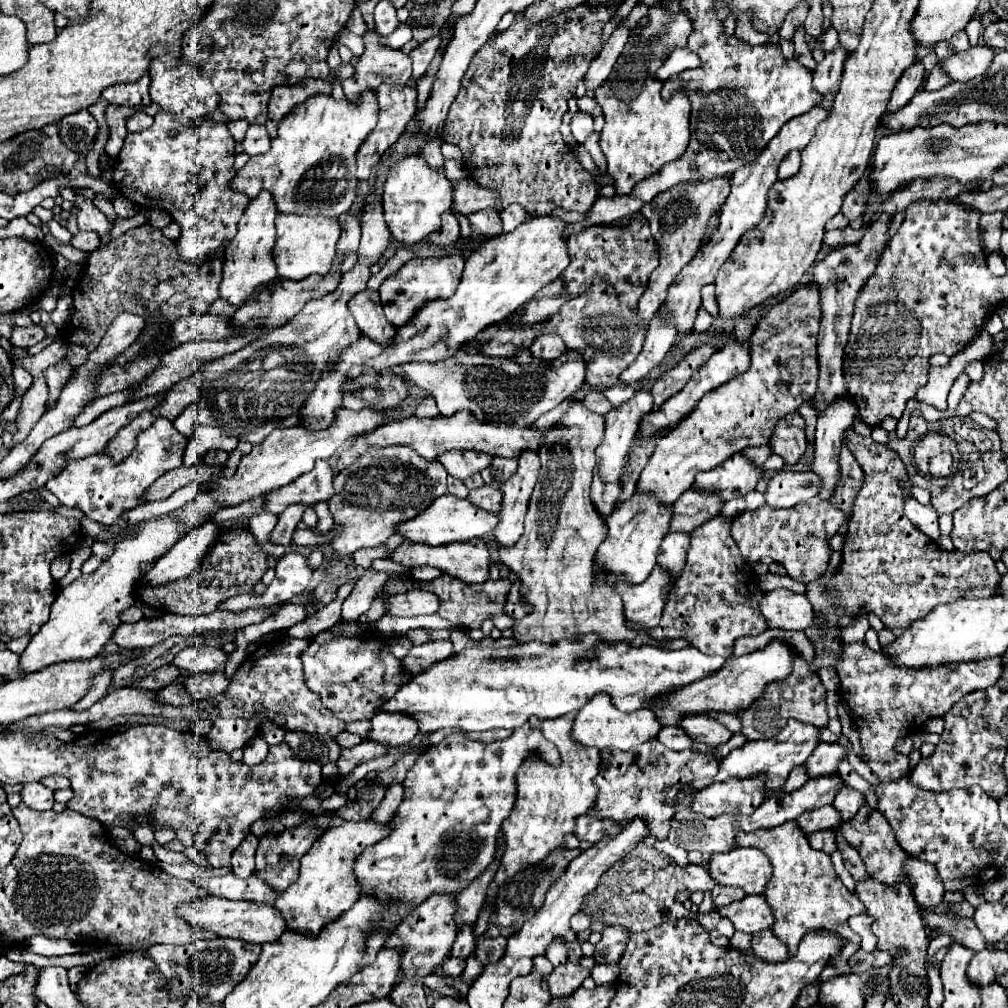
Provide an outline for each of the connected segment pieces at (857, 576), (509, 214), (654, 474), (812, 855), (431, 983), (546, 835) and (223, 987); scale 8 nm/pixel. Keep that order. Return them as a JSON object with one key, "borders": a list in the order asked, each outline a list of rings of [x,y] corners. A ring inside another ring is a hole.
{"borders":[[[[853,428],[845,430],[843,442],[855,456],[865,478],[861,490],[857,492],[847,524],[845,544],[841,550],[843,564],[839,572],[831,578],[821,578],[809,584],[807,590],[807,598],[813,610],[829,616],[831,624],[825,638],[819,638],[819,630],[815,626],[805,630],[807,638],[815,646],[813,672],[823,666],[833,666],[841,654],[841,628],[837,626],[835,612],[845,612],[849,616],[875,612],[881,622],[897,636],[909,626],[909,622],[923,618],[939,604],[949,604],[959,598],[993,596],[993,586],[997,586],[997,578],[1001,578],[995,568],[995,560],[989,554],[961,554],[941,550],[931,538],[927,538],[909,522],[909,518],[903,514],[903,502],[909,498],[909,494],[897,486],[899,480],[909,482],[909,478],[903,462],[891,448],[877,444],[873,438],[855,434]],[[825,590],[835,598],[825,598]]],[[[511,204],[507,208],[501,210],[501,220],[503,220],[503,232],[513,232],[521,222],[525,222],[529,218],[529,214],[519,206],[519,204]]],[[[815,282],[801,286],[787,300],[775,304],[755,326],[749,350],[751,350],[751,366],[745,374],[729,380],[725,386],[711,390],[705,394],[697,406],[671,430],[665,438],[659,440],[651,460],[641,472],[637,492],[649,492],[661,498],[663,502],[675,502],[685,490],[689,490],[695,482],[695,476],[705,470],[713,470],[733,454],[749,448],[769,444],[769,434],[773,426],[785,414],[797,410],[803,402],[813,398],[813,390],[817,390],[817,334],[821,324],[821,304],[819,304],[819,286]]],[[[785,822],[773,830],[741,832],[741,834],[737,834],[735,846],[759,848],[771,860],[773,876],[771,876],[771,884],[765,886],[763,896],[769,902],[773,916],[775,916],[775,924],[771,926],[771,932],[781,942],[785,942],[789,958],[795,956],[797,944],[801,942],[801,938],[807,932],[827,930],[827,932],[837,934],[845,942],[841,946],[841,952],[837,956],[829,958],[827,966],[837,968],[839,976],[851,974],[849,958],[859,950],[861,938],[857,938],[857,934],[849,928],[847,918],[853,914],[863,914],[865,906],[855,894],[851,894],[843,886],[839,876],[835,874],[829,854],[821,854],[819,850],[813,850],[807,842],[807,836],[799,830],[799,826],[795,822]]],[[[429,974],[429,978],[425,978],[425,980],[423,980],[423,984],[425,984],[425,986],[429,986],[431,990],[441,992],[443,996],[455,996],[455,998],[463,998],[461,994],[457,994],[455,990],[451,990],[451,988],[445,984],[445,978],[443,978],[443,976],[439,976],[439,974]]],[[[553,718],[549,722],[535,722],[533,728],[539,728],[547,740],[551,740],[561,754],[561,766],[545,766],[539,758],[529,758],[525,766],[521,766],[517,774],[517,802],[511,810],[509,818],[503,822],[503,838],[505,838],[505,850],[497,868],[497,874],[493,878],[491,888],[487,890],[485,908],[479,914],[477,926],[475,926],[475,938],[483,936],[489,930],[489,922],[493,916],[495,896],[497,888],[517,872],[541,864],[553,850],[563,848],[567,850],[565,838],[575,832],[575,818],[589,812],[589,808],[595,804],[599,788],[595,786],[593,778],[599,774],[599,750],[597,748],[585,748],[577,746],[573,742],[569,730],[573,726],[571,718]]],[[[217,940],[215,946],[205,948],[193,958],[193,944],[183,944],[183,946],[171,946],[171,944],[157,944],[147,948],[147,956],[157,964],[161,974],[169,978],[169,990],[171,998],[181,998],[187,990],[195,990],[199,994],[205,994],[213,1002],[223,1002],[225,994],[237,986],[245,978],[245,974],[251,970],[253,962],[257,962],[261,952],[261,946],[257,946],[257,952],[245,944],[245,942],[233,942],[233,940]]]]}

